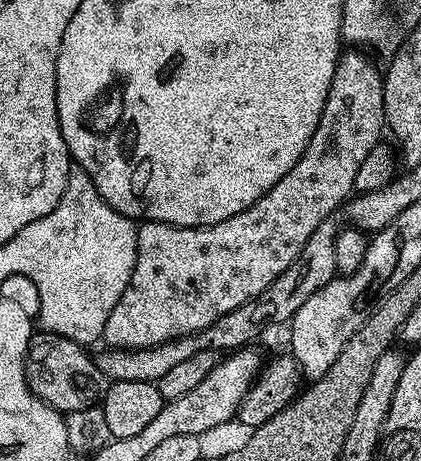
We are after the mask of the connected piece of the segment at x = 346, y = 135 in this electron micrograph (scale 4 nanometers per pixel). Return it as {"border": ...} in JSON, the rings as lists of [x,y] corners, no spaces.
{"border":[[[349,49],[340,56],[319,125],[303,157],[255,205],[243,213],[235,213],[235,217],[227,217],[227,221],[219,221],[214,227],[176,227],[148,221],[138,226],[137,260],[131,281],[123,297],[119,297],[119,305],[107,317],[103,339],[109,347],[154,347],[168,339],[182,339],[184,335],[207,329],[223,313],[231,313],[239,305],[259,297],[301,255],[307,237],[354,194],[355,175],[373,147],[382,142],[381,131],[383,135],[385,127],[385,80],[377,63],[360,53]]]}

